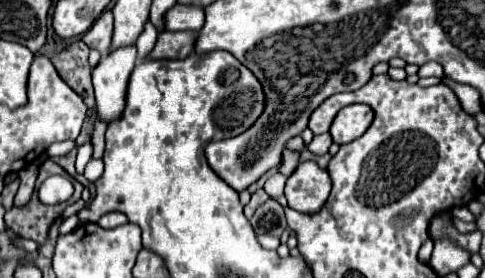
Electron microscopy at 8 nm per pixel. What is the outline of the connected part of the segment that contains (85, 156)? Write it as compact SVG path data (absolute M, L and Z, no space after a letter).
M85 144L79 148L79 152L77 152L77 172L79 174L83 174L87 162L91 160L91 154L93 154L93 144Z

